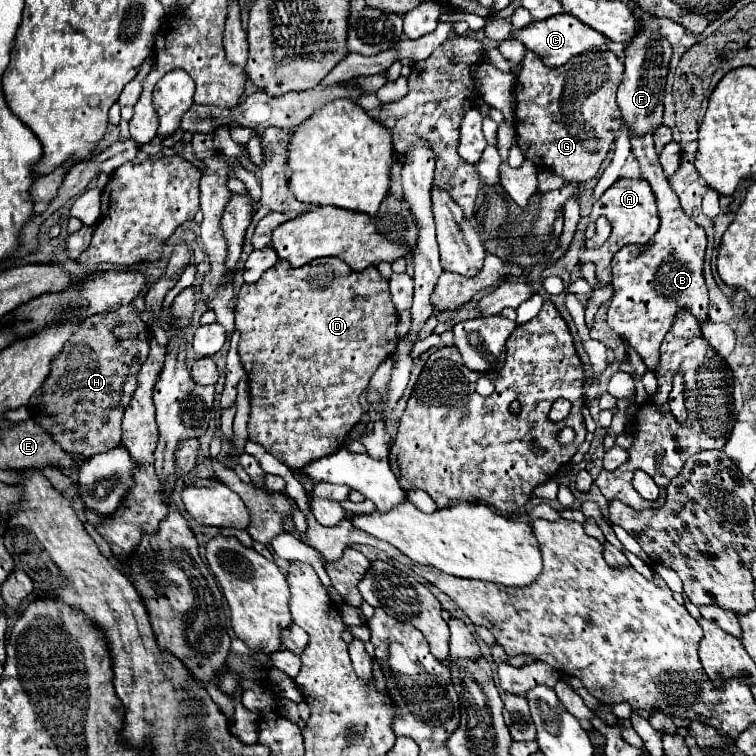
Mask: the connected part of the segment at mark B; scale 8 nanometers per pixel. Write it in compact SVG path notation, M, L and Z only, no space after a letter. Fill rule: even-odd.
M649 133L649 137L637 137L637 141L631 141L631 149L641 165L643 177L649 181L657 197L661 227L649 239L647 245L627 245L625 249L619 249L613 255L613 297L607 309L607 323L641 355L647 369L653 371L659 365L661 341L681 309L693 313L699 325L703 325L707 319L709 295L703 279L703 257L707 237L705 231L699 225L695 225L681 209L679 197L671 189L659 165L659 157L653 149L653 133Z

